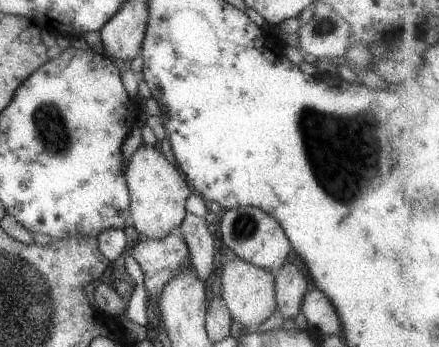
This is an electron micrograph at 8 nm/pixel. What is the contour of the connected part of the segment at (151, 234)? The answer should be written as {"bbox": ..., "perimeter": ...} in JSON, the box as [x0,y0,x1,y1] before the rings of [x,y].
{"bbox":[125,143,193,239],"perimeter":[[[143,143],[126,164],[125,175],[130,191],[129,224],[147,239],[163,239],[177,232],[187,213],[187,200],[193,193],[180,170],[157,148]]]}

